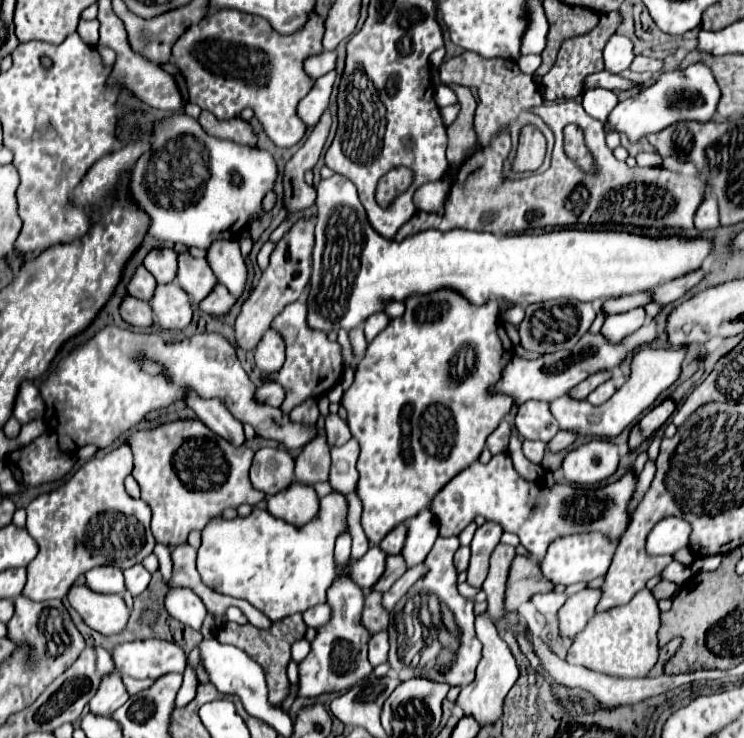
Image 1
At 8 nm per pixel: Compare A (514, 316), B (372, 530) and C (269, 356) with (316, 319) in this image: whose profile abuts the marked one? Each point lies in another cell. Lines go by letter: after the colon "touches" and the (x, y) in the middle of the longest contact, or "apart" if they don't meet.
A: touches (517, 305)
B: touches (458, 294)
C: apart

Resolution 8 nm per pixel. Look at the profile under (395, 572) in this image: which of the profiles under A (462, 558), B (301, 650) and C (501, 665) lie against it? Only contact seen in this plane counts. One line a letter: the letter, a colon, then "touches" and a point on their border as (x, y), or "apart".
A: apart
B: apart
C: apart

